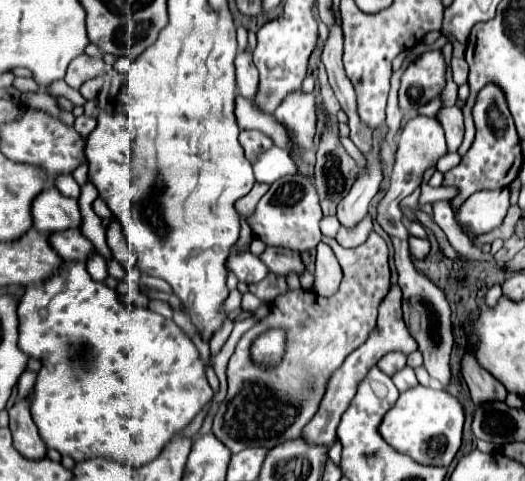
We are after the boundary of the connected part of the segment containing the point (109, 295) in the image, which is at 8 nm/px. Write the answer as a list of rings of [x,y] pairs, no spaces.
[[[69,261],[49,285],[25,291],[17,315],[19,349],[27,357],[41,361],[29,397],[33,421],[49,449],[75,461],[109,457],[125,465],[151,463],[213,397],[199,351],[183,329],[145,307],[125,305],[117,289],[93,281],[81,261]]]

